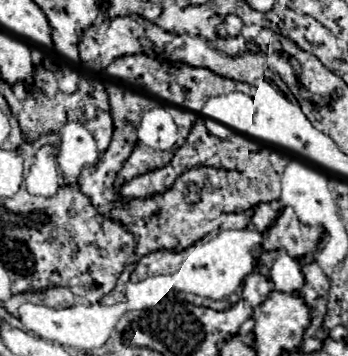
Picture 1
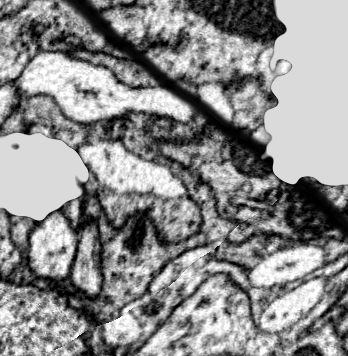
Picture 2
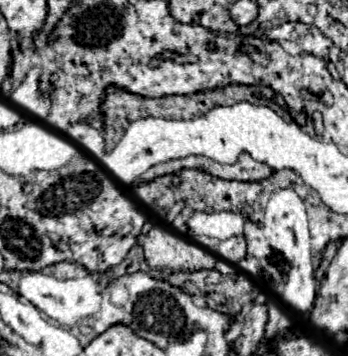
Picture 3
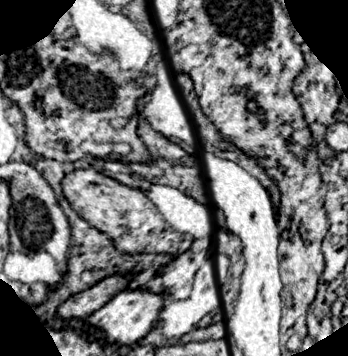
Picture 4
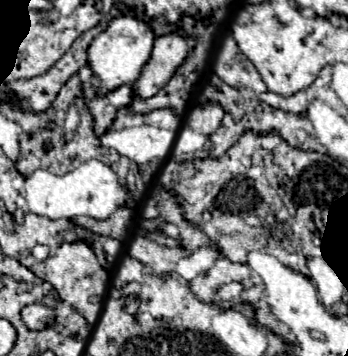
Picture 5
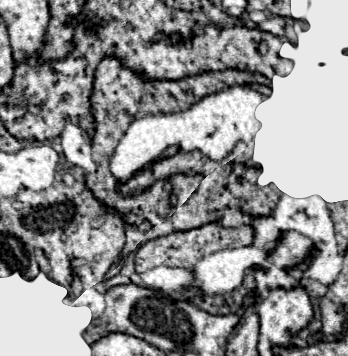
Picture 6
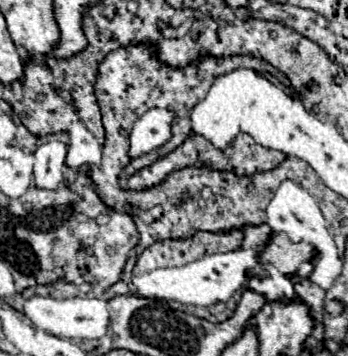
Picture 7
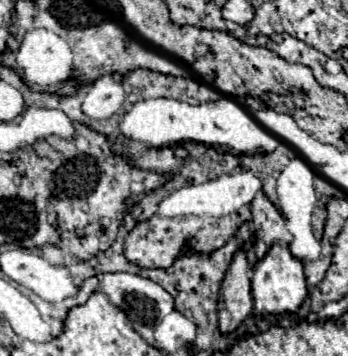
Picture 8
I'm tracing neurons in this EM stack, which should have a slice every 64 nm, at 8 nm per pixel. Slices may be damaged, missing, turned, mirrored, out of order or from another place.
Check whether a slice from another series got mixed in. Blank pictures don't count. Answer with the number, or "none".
none

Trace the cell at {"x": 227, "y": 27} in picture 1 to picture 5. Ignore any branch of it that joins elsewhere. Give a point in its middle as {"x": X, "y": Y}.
{"x": 37, "y": 316}

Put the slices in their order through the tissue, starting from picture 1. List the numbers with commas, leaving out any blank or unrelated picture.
1, 7, 6, 3, 4, 8, 2, 5

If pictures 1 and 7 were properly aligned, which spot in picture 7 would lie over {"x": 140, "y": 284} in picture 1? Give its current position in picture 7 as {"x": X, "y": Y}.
{"x": 144, "y": 278}

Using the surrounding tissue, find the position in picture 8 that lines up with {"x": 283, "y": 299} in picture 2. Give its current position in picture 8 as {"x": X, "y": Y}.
{"x": 26, "y": 302}

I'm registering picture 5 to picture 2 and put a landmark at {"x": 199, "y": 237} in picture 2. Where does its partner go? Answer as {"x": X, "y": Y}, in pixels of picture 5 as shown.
{"x": 229, "y": 97}

